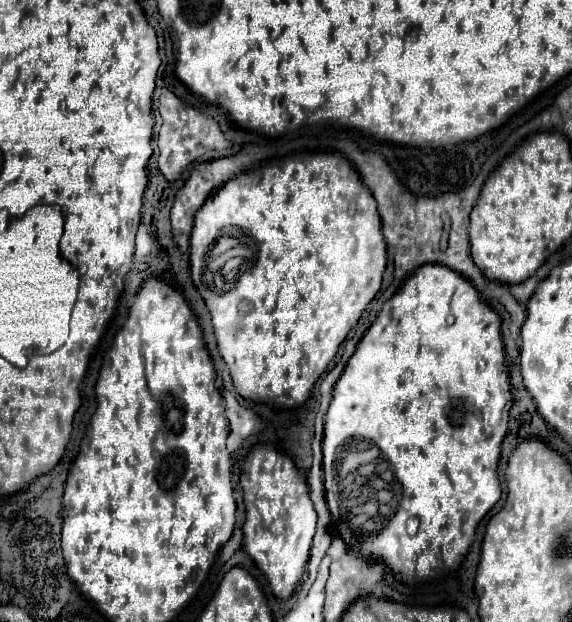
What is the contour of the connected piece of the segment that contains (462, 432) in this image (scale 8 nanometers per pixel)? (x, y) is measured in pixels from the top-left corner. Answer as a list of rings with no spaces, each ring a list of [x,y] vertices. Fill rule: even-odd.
[[[424,264],[420,266],[404,284],[402,288],[384,304],[384,308],[380,310],[376,322],[368,328],[368,332],[364,334],[364,338],[358,342],[356,352],[352,354],[352,358],[348,360],[342,376],[338,378],[338,382],[334,384],[334,396],[330,402],[330,408],[326,412],[324,418],[324,488],[326,488],[326,500],[328,506],[332,510],[332,518],[334,524],[356,524],[356,516],[360,516],[360,512],[364,512],[364,508],[368,508],[366,502],[358,502],[354,506],[354,496],[362,496],[364,488],[368,486],[368,490],[372,490],[370,486],[374,486],[376,490],[382,488],[394,488],[398,484],[398,504],[392,504],[392,516],[388,516],[388,524],[384,524],[384,528],[380,528],[380,532],[372,532],[372,536],[366,536],[364,540],[364,556],[368,556],[370,560],[382,560],[386,562],[392,572],[402,578],[404,582],[416,582],[422,580],[426,576],[432,576],[436,572],[446,572],[452,568],[458,568],[458,564],[462,562],[464,554],[464,542],[466,542],[466,552],[474,540],[474,532],[454,532],[454,516],[464,512],[462,508],[470,508],[470,528],[476,528],[478,522],[488,514],[488,510],[500,500],[500,482],[498,482],[498,460],[500,460],[500,444],[506,436],[506,426],[508,426],[508,410],[512,406],[512,392],[510,392],[510,382],[508,382],[508,366],[504,360],[504,342],[502,342],[502,316],[486,302],[482,302],[478,290],[458,272],[452,272],[450,268],[444,268],[440,264]],[[344,452],[356,456],[356,464],[350,464],[348,468],[354,466],[354,470],[350,474],[346,474],[346,470],[338,464],[338,456],[344,456]],[[410,518],[418,518],[420,526],[418,532],[414,536],[408,536],[406,532],[406,522]]]

